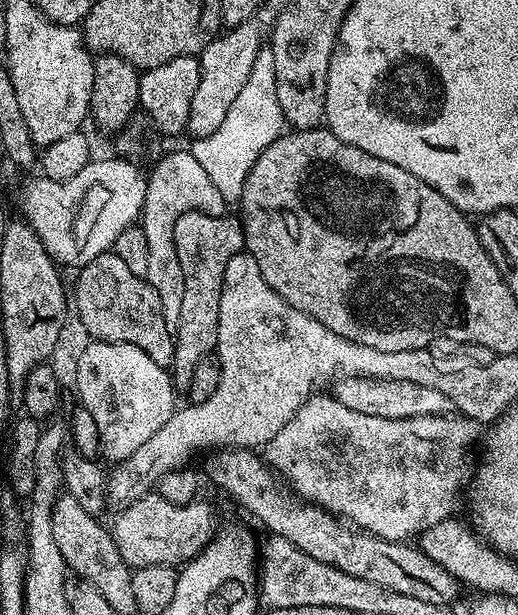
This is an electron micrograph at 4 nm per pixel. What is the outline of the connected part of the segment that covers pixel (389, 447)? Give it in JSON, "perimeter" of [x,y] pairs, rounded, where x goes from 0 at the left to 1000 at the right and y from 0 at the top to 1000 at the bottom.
{"perimeter":[[[616,637],[595,647],[591,657],[550,689],[550,696],[542,696],[542,702],[535,702],[535,709],[527,709],[527,715],[515,719],[512,750],[583,815],[618,823],[622,829],[633,829],[637,836],[645,836],[649,842],[699,867],[718,868],[753,881],[776,881],[799,876],[817,863],[836,859],[836,852],[851,852],[851,846],[869,842],[880,834],[878,828],[884,826],[886,815],[892,810],[896,815],[898,798],[913,771],[911,753],[902,753],[902,737],[907,735],[909,724],[915,719],[919,724],[927,712],[929,688],[911,680],[898,680],[884,670],[851,676],[797,676],[774,683],[751,683],[739,676],[697,676],[697,670],[681,670],[681,663],[666,663],[666,657],[658,657],[647,646],[631,642],[629,647],[624,637]]]}

